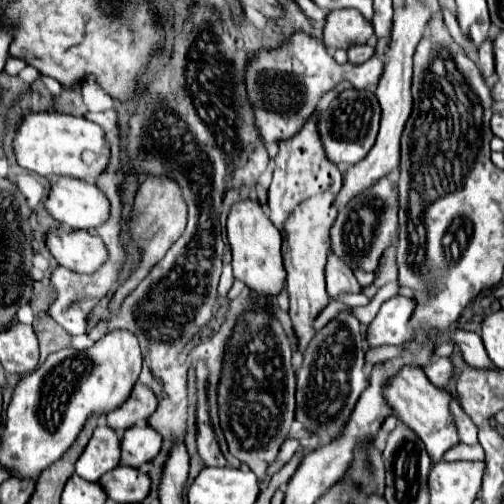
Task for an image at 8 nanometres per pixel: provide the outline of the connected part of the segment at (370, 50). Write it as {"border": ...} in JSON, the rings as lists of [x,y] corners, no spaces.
{"border":[[[353,45],[347,49],[347,57],[349,57],[349,63],[353,65],[359,65],[359,63],[365,63],[367,59],[371,59],[375,53],[375,47],[373,45]]]}

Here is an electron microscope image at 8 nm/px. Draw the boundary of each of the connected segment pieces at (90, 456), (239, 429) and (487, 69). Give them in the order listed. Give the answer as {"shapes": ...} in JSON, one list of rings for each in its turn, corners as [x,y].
{"shapes":[[[[101,415],[95,435],[75,463],[75,473],[85,481],[99,481],[103,473],[117,467],[119,453],[119,437],[105,425],[105,419]]],[[[259,295],[257,305],[241,313],[239,321],[235,323],[233,335],[225,347],[223,371],[217,385],[219,423],[227,439],[229,451],[241,463],[249,465],[249,469],[257,475],[259,481],[263,481],[267,465],[275,459],[281,443],[287,439],[289,427],[295,417],[295,373],[291,365],[291,341],[277,315],[271,311],[271,305],[271,297]]],[[[491,39],[487,43],[483,43],[483,47],[479,47],[479,61],[477,67],[481,69],[483,79],[487,79],[489,75],[493,75],[495,65],[493,65],[493,51],[491,51]]]]}

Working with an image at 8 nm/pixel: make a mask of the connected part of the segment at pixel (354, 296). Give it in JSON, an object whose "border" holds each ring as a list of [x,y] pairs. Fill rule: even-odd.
{"border":[[[341,293],[337,297],[337,301],[349,305],[349,307],[359,307],[359,305],[367,305],[369,303],[369,299],[363,293]]]}

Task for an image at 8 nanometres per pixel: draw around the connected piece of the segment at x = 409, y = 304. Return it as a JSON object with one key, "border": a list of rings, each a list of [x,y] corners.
{"border":[[[395,295],[389,301],[385,301],[377,313],[377,317],[367,327],[365,339],[369,347],[381,347],[381,345],[405,345],[409,341],[423,343],[427,341],[427,333],[409,329],[409,319],[415,311],[417,303],[415,299]]]}

